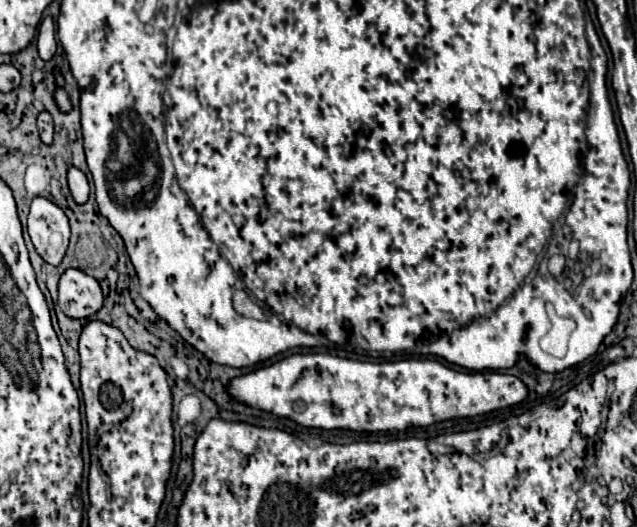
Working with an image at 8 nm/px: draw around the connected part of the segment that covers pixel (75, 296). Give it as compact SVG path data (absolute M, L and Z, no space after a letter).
M69 268L59 280L59 308L69 318L89 318L103 306L99 282L81 270Z

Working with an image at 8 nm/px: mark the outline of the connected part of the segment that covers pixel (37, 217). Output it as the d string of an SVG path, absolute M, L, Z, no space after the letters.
M35 198L29 212L29 236L39 256L59 266L69 244L69 220L65 212L45 198Z

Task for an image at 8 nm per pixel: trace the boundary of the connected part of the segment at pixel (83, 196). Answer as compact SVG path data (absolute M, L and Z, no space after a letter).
M71 166L69 174L67 174L67 180L69 180L69 190L71 190L71 196L73 196L75 204L85 204L87 198L89 198L89 182L87 182L85 174Z

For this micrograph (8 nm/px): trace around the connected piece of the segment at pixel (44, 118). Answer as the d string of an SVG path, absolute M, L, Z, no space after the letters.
M39 112L37 128L41 132L41 140L45 144L51 144L51 140L53 140L53 118L49 112Z

